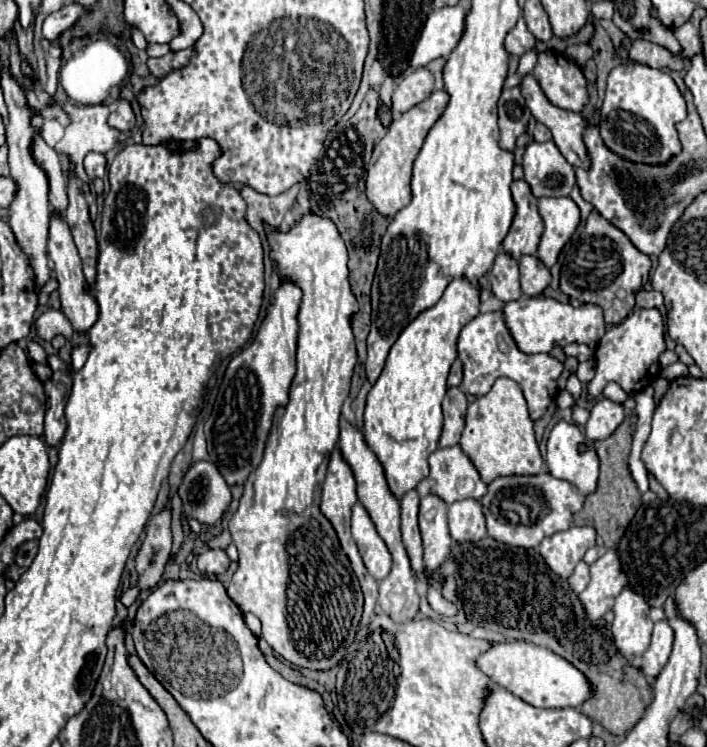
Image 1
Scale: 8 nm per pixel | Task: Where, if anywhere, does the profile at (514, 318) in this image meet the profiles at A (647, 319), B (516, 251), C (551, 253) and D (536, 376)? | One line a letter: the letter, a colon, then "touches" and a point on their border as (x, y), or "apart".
A: touches (600, 338)
B: apart
C: apart
D: touches (514, 339)

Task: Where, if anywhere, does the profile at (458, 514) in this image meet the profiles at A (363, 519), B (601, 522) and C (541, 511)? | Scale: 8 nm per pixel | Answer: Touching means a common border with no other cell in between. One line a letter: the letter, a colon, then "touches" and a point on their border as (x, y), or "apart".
A: apart
B: apart
C: touches (484, 517)

